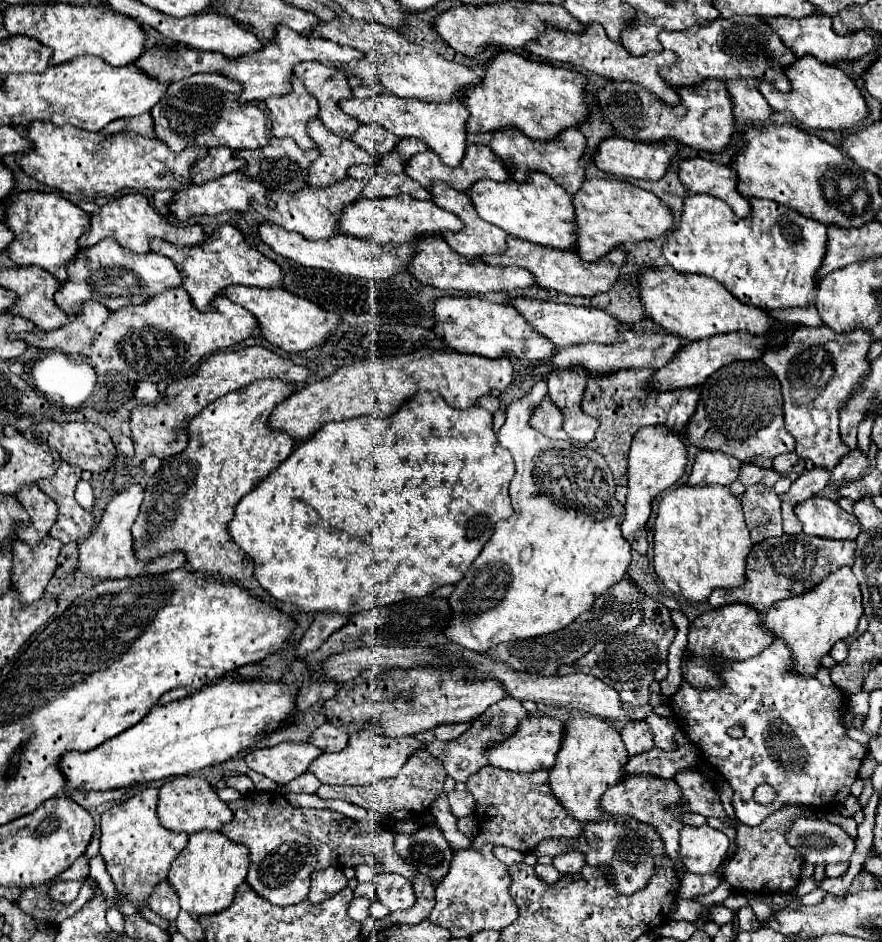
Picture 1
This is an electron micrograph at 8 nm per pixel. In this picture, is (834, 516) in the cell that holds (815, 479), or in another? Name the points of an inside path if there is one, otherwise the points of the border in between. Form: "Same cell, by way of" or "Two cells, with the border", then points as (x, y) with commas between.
Two cells, with the border (803, 532), (800, 520), (796, 517), (796, 505), (798, 505), (798, 503), (803, 503), (808, 499), (813, 499), (817, 496), (821, 496), (824, 494)

